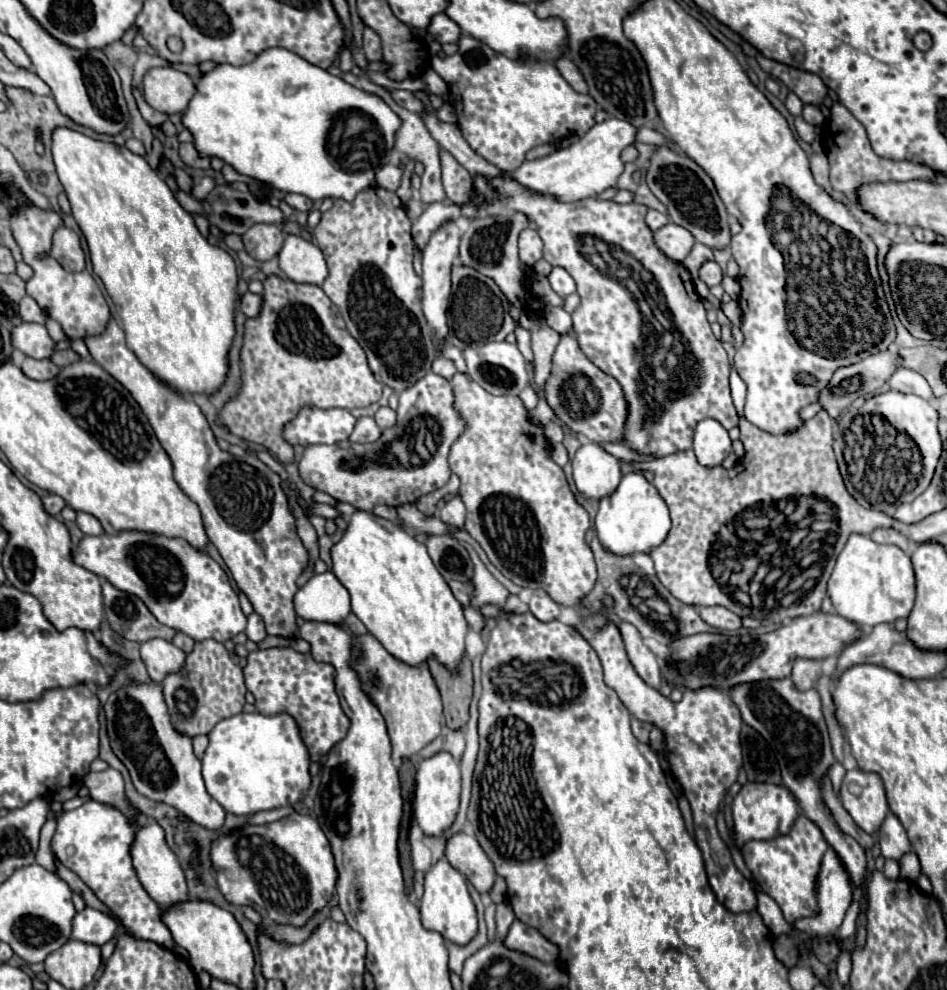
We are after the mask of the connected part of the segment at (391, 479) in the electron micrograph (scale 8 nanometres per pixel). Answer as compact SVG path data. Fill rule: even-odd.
M427 373L423 381L417 381L411 389L403 391L399 395L399 409L397 409L397 423L389 431L383 431L379 441L371 445L355 445L351 441L341 441L335 445L311 445L305 449L303 459L299 461L299 471L305 483L313 485L319 491L329 493L337 501L345 501L355 505L361 511L371 511L375 505L403 505L415 503L419 497L443 487L449 477L449 451L451 445L459 439L459 435L465 431L467 423L459 415L459 411L453 407L453 389L451 383L435 373Z

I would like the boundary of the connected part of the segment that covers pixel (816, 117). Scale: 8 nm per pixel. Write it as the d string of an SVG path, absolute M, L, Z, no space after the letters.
M805 105L803 107L803 119L807 123L811 123L811 125L821 125L825 121L823 111L819 107L815 107L815 105Z

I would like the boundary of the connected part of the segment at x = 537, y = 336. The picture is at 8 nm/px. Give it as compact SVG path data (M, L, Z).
M535 324L530 332L531 347L534 354L535 381L539 387L543 387L543 381L549 377L551 357L553 357L553 351L555 351L561 335L557 335L557 331L542 324Z

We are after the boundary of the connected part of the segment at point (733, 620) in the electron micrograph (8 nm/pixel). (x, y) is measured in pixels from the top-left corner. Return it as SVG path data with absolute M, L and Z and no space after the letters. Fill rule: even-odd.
M701 607L699 615L705 623L709 623L719 631L733 631L741 627L741 619L725 607Z

